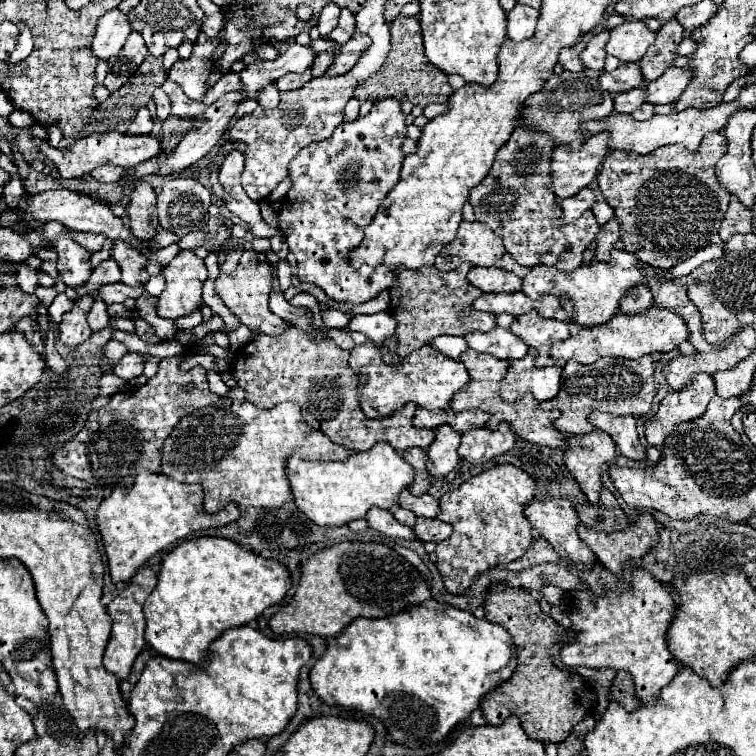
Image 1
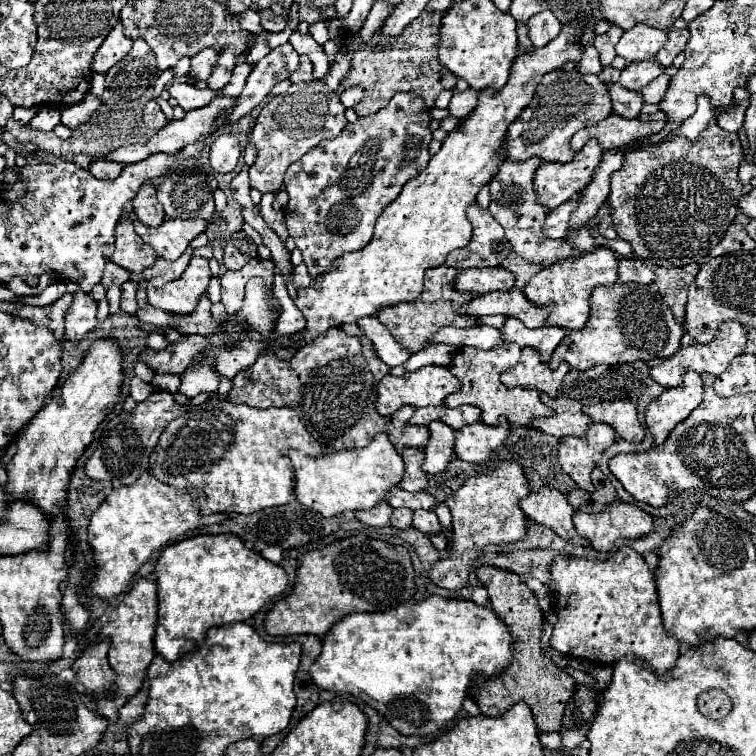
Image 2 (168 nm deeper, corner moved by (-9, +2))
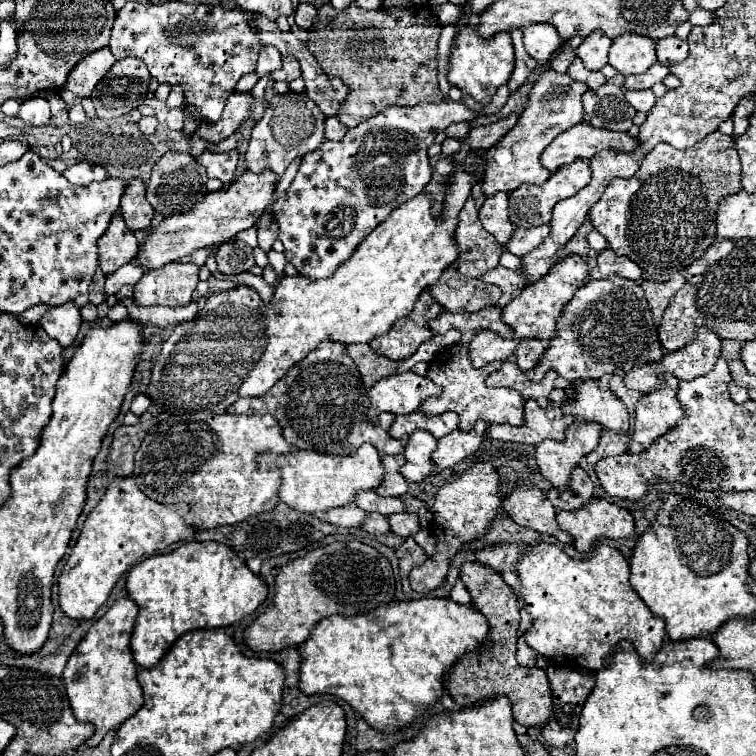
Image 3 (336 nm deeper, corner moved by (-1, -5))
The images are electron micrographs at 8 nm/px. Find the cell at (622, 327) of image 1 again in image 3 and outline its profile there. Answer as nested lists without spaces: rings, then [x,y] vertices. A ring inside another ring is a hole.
[[[613,276],[591,280],[579,288],[561,314],[561,336],[547,346],[545,358],[533,370],[533,380],[539,382],[549,370],[575,384],[575,380],[597,380],[605,372],[625,376],[631,368],[663,358],[657,326],[653,324],[651,308],[645,300],[643,288],[627,278]]]

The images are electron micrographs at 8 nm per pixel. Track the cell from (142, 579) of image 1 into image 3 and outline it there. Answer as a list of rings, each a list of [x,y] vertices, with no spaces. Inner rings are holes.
[[[131,598],[115,600],[113,606],[89,628],[65,666],[63,680],[75,718],[79,722],[95,724],[95,734],[87,740],[87,746],[97,746],[111,728],[119,726],[141,708],[143,690],[137,682],[139,666],[131,652],[131,632],[137,614],[139,606],[133,604]]]

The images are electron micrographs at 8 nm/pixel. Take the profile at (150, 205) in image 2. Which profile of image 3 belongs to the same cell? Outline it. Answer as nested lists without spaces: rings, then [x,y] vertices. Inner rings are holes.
[[[139,178],[127,182],[123,198],[121,198],[121,212],[129,230],[143,230],[151,226],[155,210],[145,198],[145,184]]]

